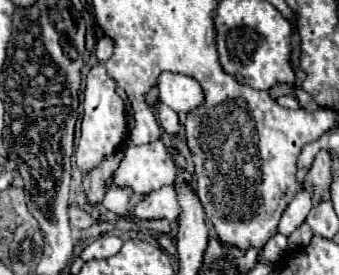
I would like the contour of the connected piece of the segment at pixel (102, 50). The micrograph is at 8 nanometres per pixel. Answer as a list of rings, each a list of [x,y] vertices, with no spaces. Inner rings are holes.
[[[101,38],[101,42],[97,44],[97,50],[95,50],[97,60],[99,60],[99,62],[107,62],[109,56],[111,56],[111,50],[113,50],[113,46],[111,46],[109,38]]]

